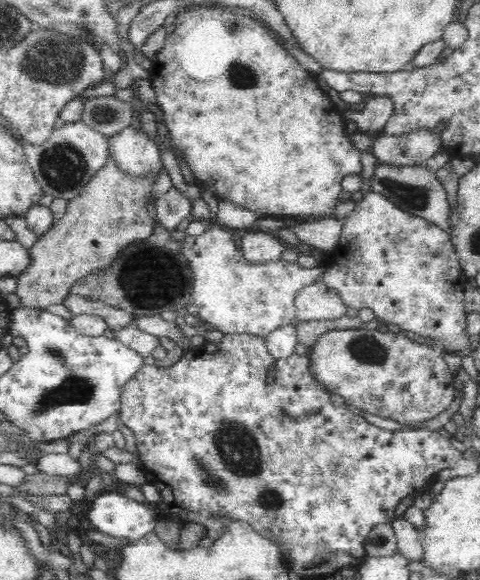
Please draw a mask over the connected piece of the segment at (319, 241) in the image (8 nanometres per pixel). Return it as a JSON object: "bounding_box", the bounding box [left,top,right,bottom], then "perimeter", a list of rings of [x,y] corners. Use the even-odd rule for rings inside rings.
{"bounding_box":[291,216,344,252],"perimeter":[[[328,216],[328,218],[306,221],[291,228],[292,232],[298,235],[301,243],[323,251],[335,252],[340,243],[344,222],[343,219],[337,219],[335,216]]]}

